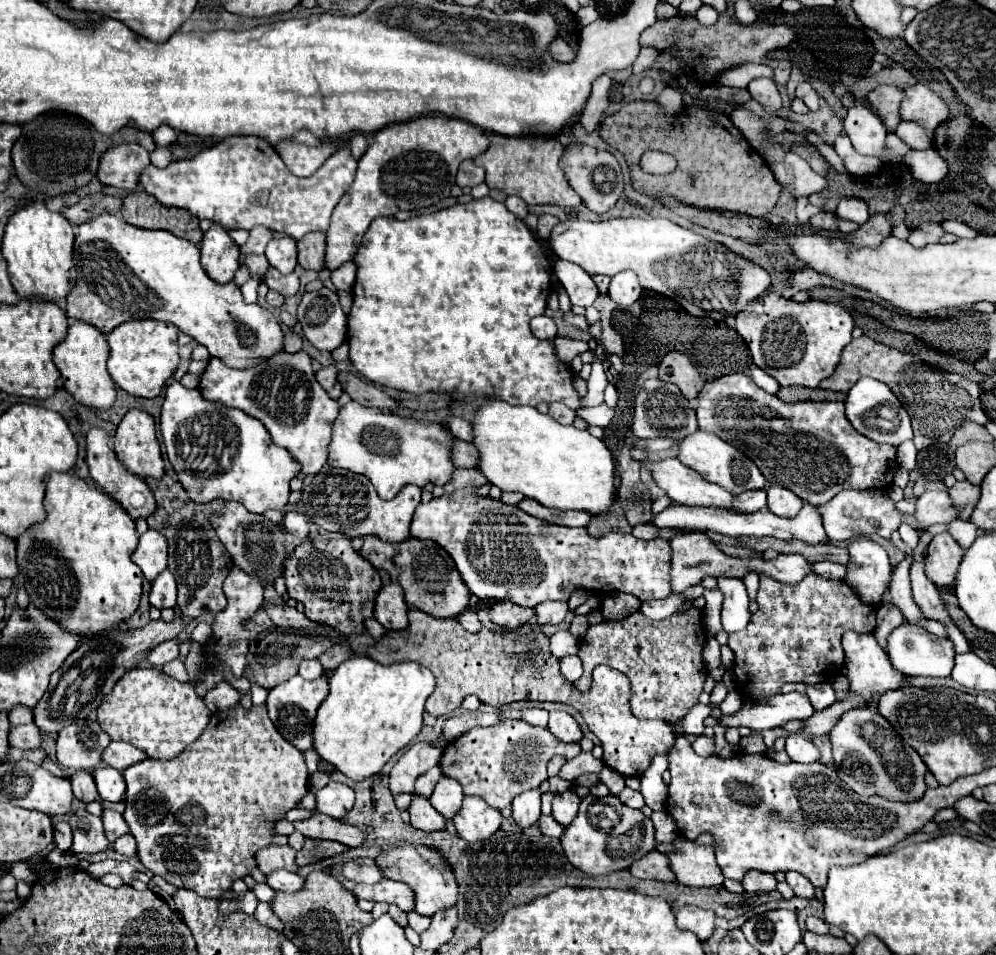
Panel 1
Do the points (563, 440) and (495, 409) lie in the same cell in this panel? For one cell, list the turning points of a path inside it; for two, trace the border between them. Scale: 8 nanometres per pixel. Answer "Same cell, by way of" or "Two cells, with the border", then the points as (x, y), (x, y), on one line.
Same cell, by way of (529, 414)

